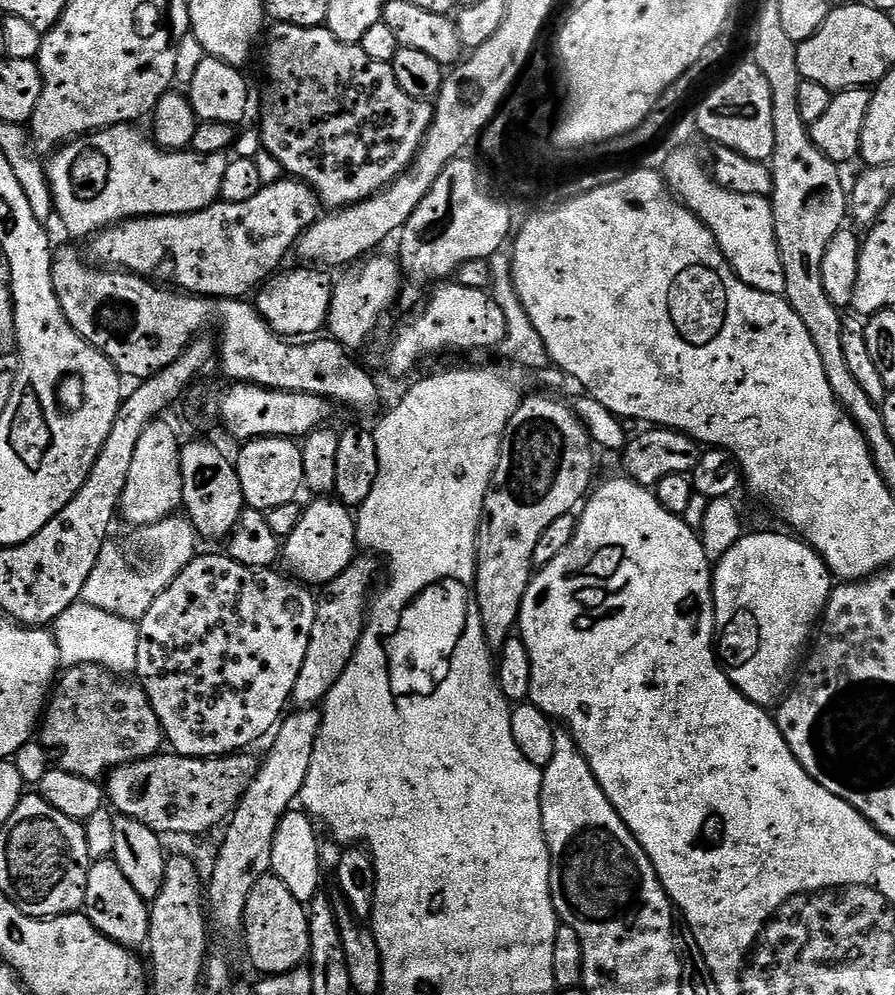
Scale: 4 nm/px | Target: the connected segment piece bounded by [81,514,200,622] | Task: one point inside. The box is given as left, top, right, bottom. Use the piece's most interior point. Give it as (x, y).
(127, 577)

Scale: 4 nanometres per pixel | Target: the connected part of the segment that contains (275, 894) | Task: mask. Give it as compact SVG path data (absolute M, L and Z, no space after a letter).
M271 874L258 878L254 890L250 890L250 898L246 898L243 936L253 966L264 976L280 976L283 972L301 967L310 956L305 905L300 904L290 890L286 890L286 882Z

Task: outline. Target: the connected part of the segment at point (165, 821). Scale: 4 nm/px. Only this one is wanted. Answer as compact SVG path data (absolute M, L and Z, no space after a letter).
M252 754L210 760L164 755L132 760L112 769L106 777L106 800L119 815L134 818L158 833L173 832L176 836L200 836L211 828L219 829L240 805L261 765L257 757L248 756Z

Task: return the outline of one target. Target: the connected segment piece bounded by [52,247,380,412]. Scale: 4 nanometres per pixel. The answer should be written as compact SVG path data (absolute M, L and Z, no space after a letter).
M57 247L53 251L54 294L70 326L74 326L74 330L87 344L93 344L116 367L121 377L137 376L135 379L141 382L149 376L158 375L164 367L170 366L178 359L196 336L209 327L207 324L211 320L220 320L218 364L220 362L224 367L229 381L257 384L260 388L277 388L283 392L305 392L315 396L327 396L337 405L349 404L360 412L374 407L380 400L380 388L376 385L375 378L352 357L355 355L337 340L312 338L307 341L309 344L289 342L267 324L260 316L255 303L247 299L219 300L207 296L181 294L179 291L167 292L164 288L155 288L151 284L153 282L151 279L138 276L134 272L117 270L111 266L97 266L85 260L72 248Z

